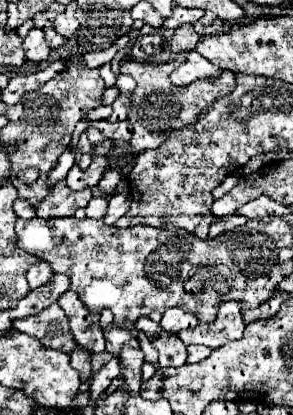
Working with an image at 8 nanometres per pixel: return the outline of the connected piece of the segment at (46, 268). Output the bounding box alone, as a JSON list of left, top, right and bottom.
[26,260,54,288]

